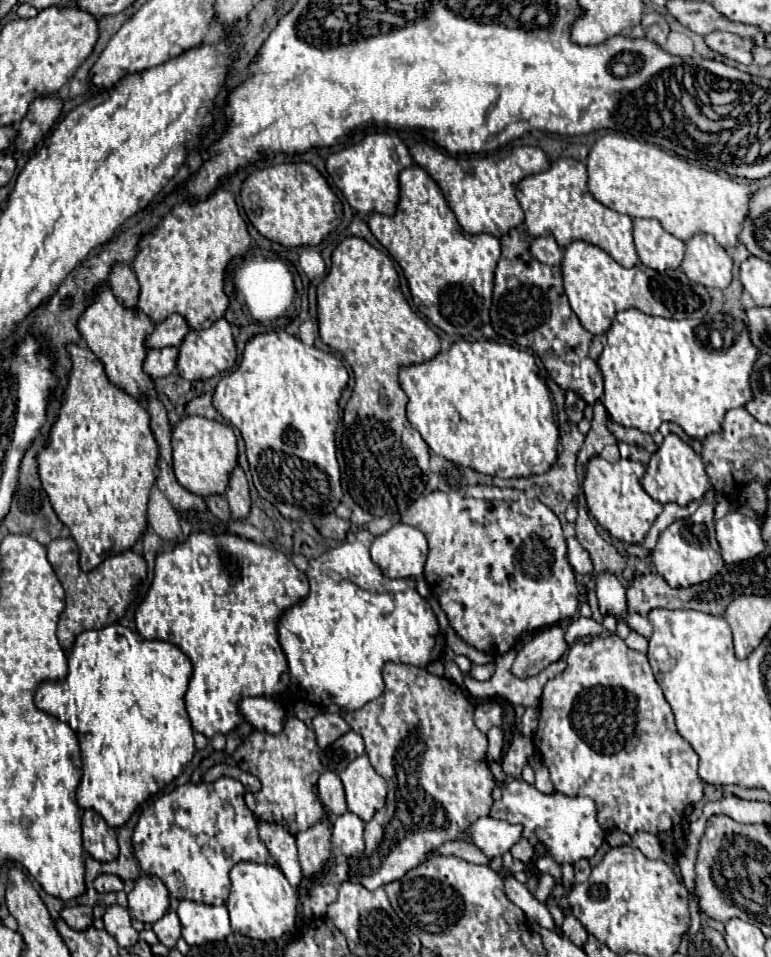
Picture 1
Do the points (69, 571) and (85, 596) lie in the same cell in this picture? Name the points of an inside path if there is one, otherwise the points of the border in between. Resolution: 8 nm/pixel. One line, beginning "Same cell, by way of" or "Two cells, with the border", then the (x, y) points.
Same cell, by way of (81, 597)

